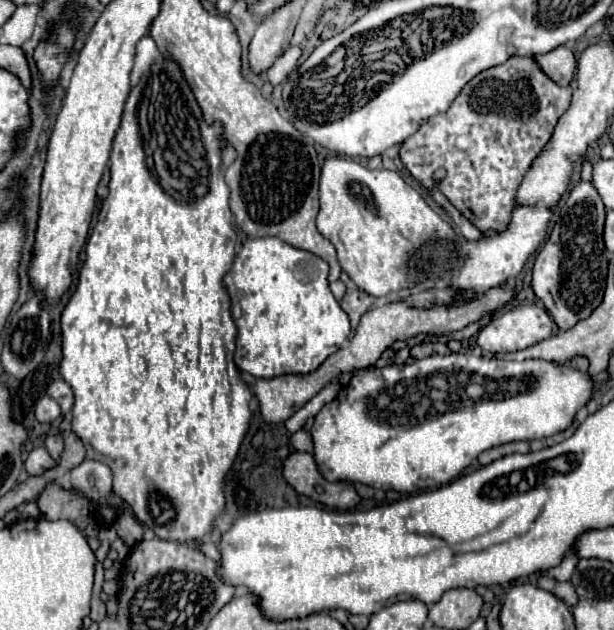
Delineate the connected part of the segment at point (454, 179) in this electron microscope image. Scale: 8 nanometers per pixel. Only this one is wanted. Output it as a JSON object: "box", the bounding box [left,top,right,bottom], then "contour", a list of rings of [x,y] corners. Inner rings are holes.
{"box":[401,57,573,233],"contour":[[[511,57],[505,63],[475,75],[461,89],[461,93],[455,97],[455,101],[445,113],[435,115],[433,119],[427,119],[421,125],[421,129],[401,145],[401,161],[421,185],[425,185],[427,189],[437,185],[441,193],[481,233],[505,231],[511,219],[511,211],[515,207],[517,187],[525,171],[533,163],[533,159],[539,155],[541,147],[549,141],[553,127],[557,125],[557,119],[569,109],[571,95],[573,95],[573,89],[561,87],[555,81],[551,81],[541,71],[535,57]],[[441,167],[445,169],[445,179],[435,183],[433,173]]]}

